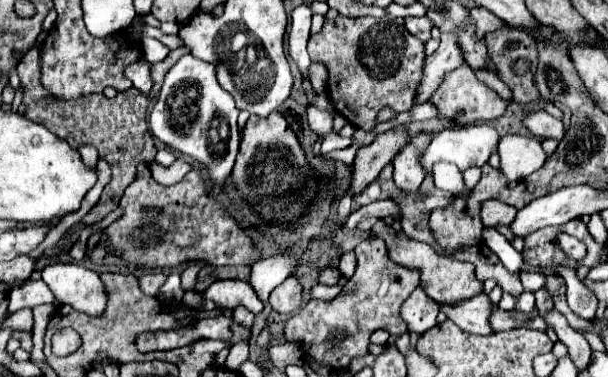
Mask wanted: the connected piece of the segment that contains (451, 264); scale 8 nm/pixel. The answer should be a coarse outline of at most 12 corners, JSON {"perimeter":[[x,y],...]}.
{"perimeter":[[382,221],[372,231],[392,261],[420,269],[424,289],[440,305],[484,291],[472,263],[440,255],[400,237]]}

